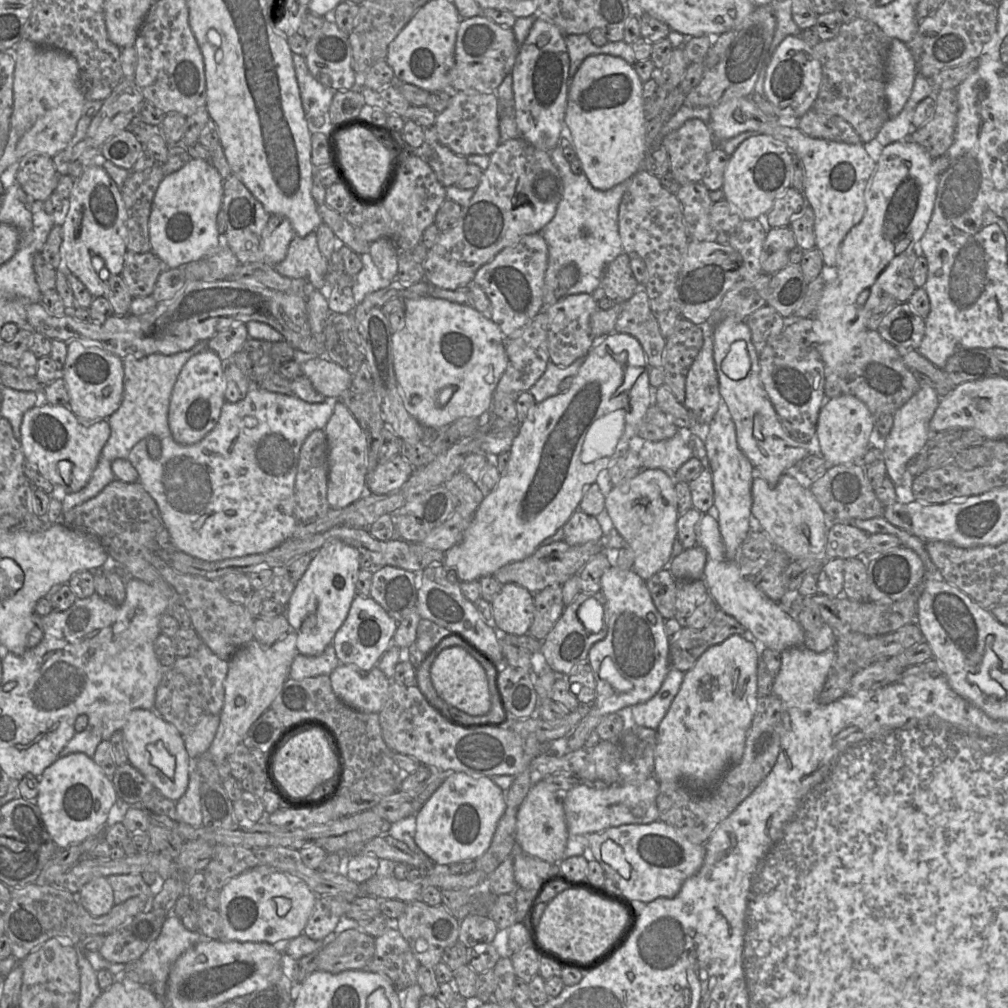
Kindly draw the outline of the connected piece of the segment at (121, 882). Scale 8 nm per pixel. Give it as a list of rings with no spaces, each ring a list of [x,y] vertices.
[[[141,874],[110,875],[107,881],[113,889],[114,905],[121,904],[131,897],[140,897],[146,902],[144,911],[152,910],[154,897]]]

